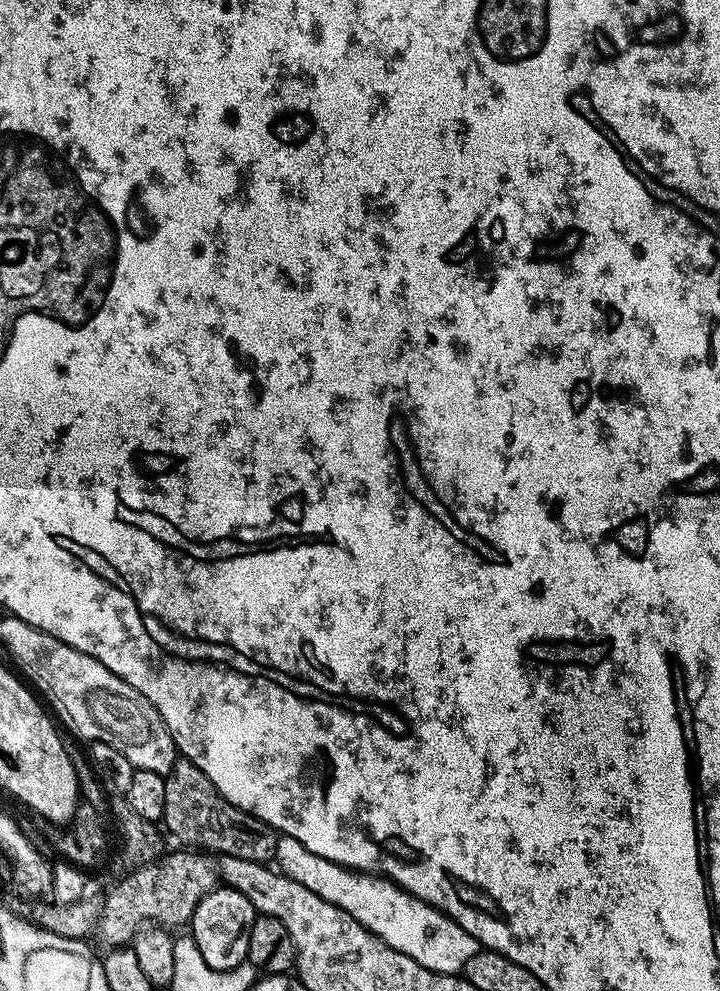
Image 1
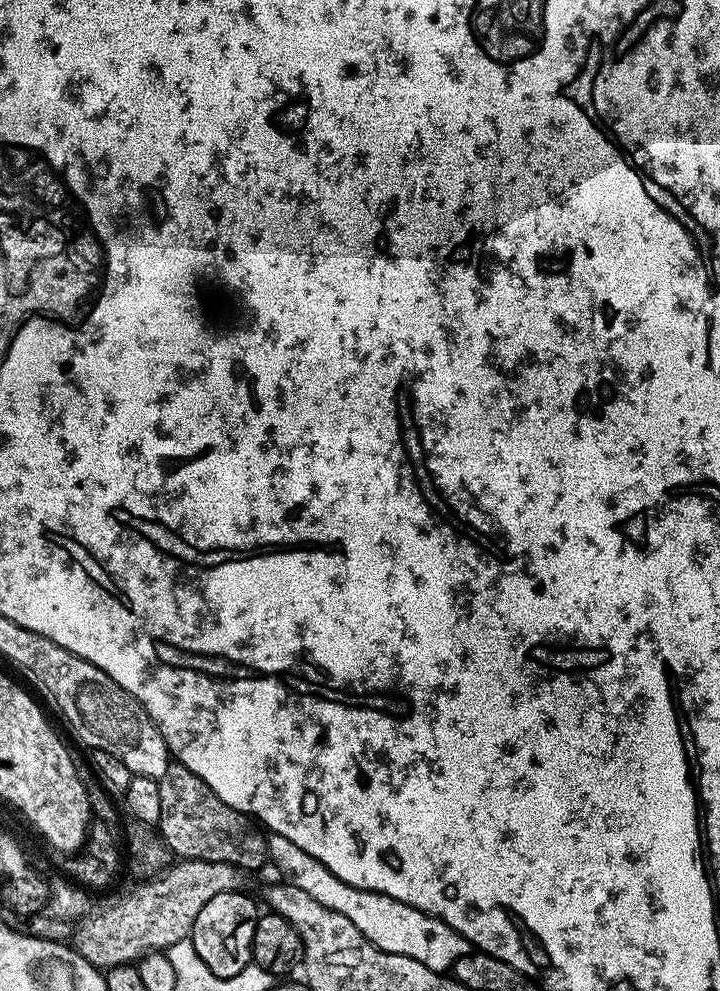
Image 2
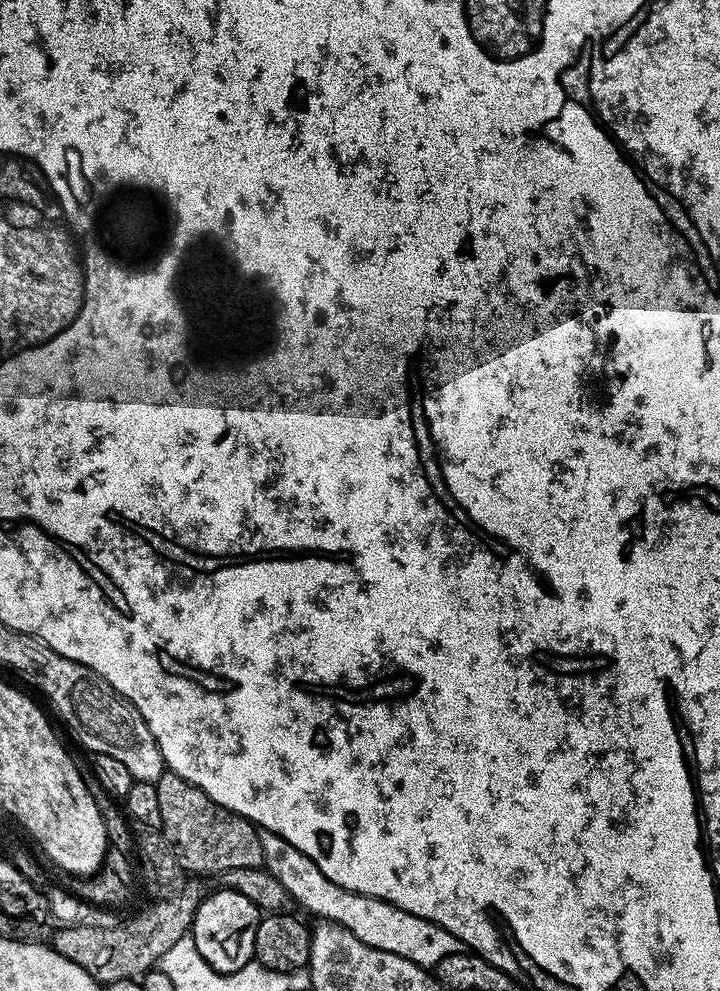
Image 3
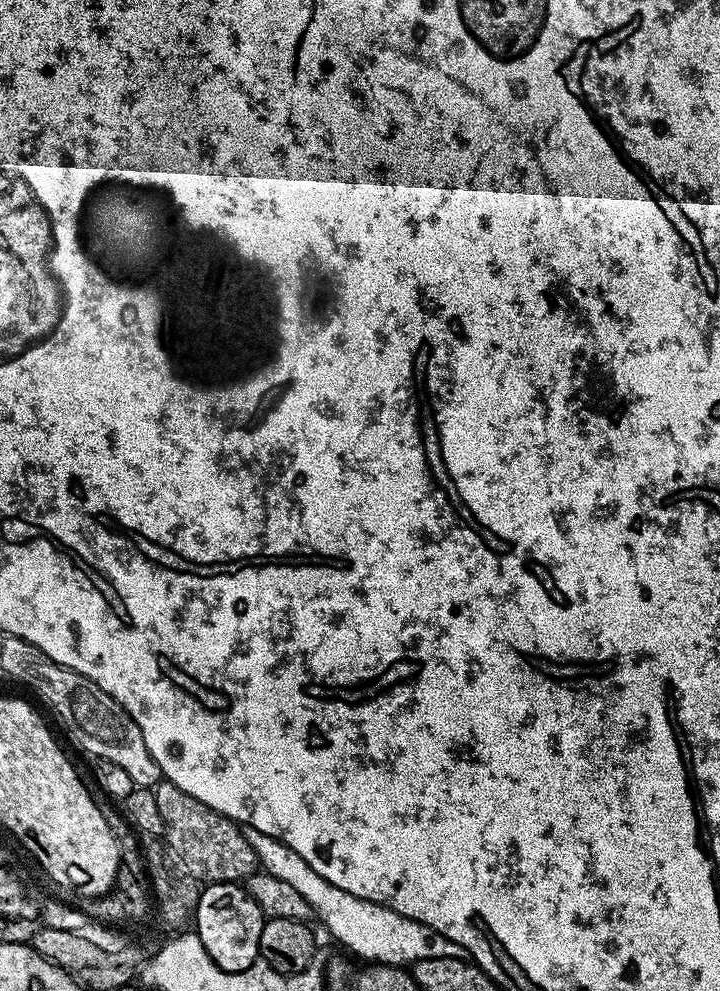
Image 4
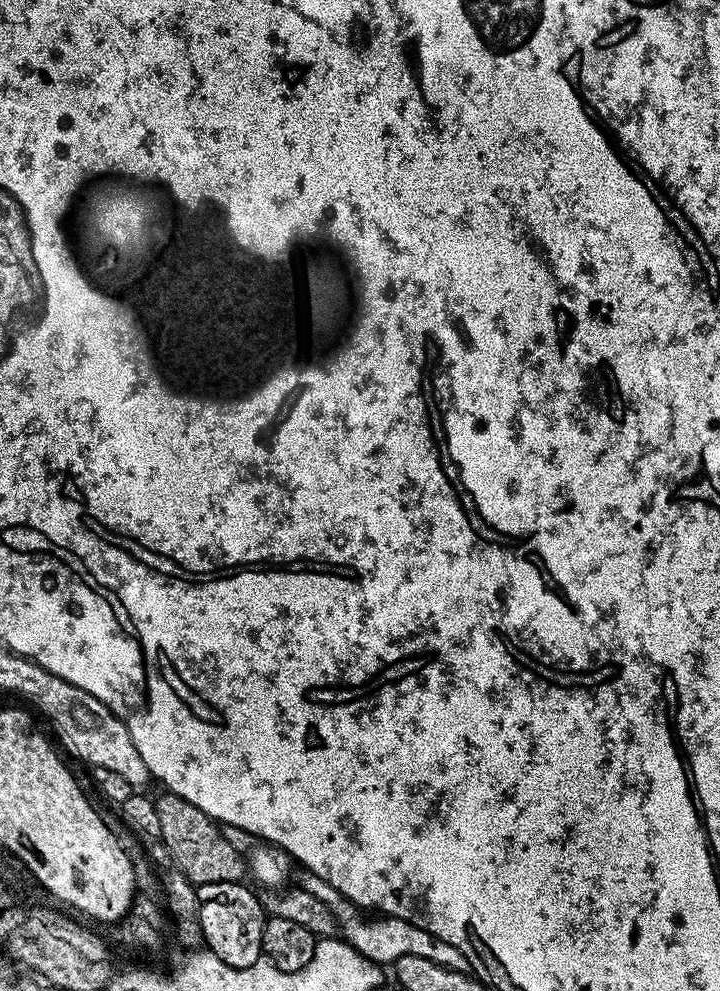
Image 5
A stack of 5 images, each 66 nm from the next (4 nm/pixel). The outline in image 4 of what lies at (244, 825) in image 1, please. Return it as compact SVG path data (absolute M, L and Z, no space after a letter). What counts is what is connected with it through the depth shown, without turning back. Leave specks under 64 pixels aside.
M161 779L154 791L164 823L162 839L185 877L204 880L205 885L231 884L243 882L258 871L260 859L245 838L244 828L235 820L218 814L218 810L198 802L198 798L190 798L186 790L178 790L169 780Z

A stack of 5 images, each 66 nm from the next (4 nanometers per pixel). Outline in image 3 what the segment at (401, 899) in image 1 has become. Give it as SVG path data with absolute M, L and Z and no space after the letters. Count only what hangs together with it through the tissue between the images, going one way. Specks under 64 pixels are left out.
M261 831L260 841L264 867L270 874L274 874L274 878L278 878L278 882L282 882L282 886L286 886L295 903L297 900L306 911L313 912L320 920L341 924L350 934L354 934L354 938L366 942L366 946L374 946L390 954L398 954L429 970L435 969L436 964L442 962L442 958L450 958L450 954L458 954L462 951L460 940L454 938L454 934L442 930L442 926L426 918L406 914L406 910L388 904L384 900L363 896L330 882L330 878L326 878L326 874L322 874L322 870L318 870L318 866L314 866L314 862L310 862L306 854L302 854L302 850L290 846L286 838L273 832Z

